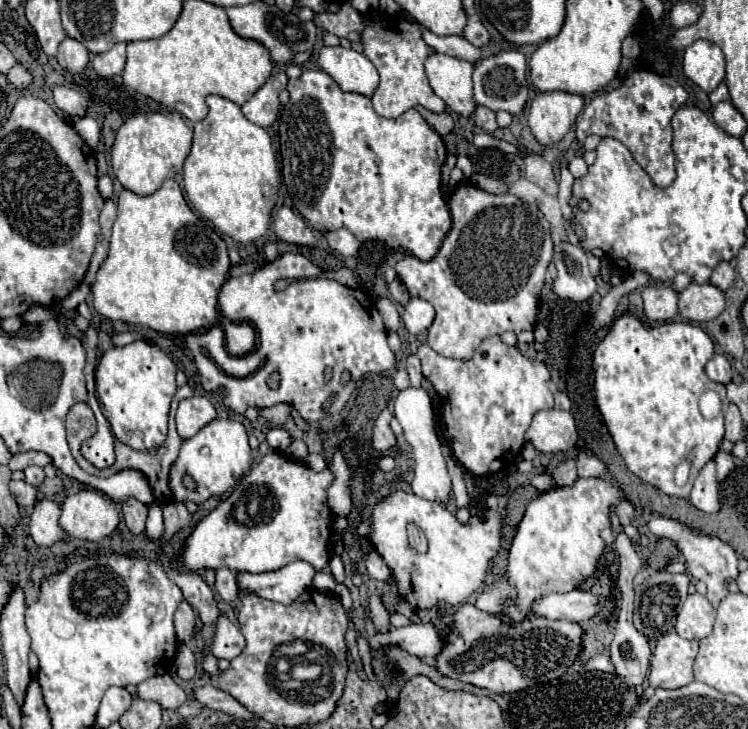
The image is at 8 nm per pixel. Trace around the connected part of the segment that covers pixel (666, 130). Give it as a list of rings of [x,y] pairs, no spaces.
[[[634,71],[626,81],[604,95],[596,95],[582,111],[582,119],[576,121],[576,137],[580,143],[592,133],[616,137],[622,141],[640,167],[660,187],[668,187],[674,177],[674,153],[672,153],[672,127],[670,119],[678,107],[688,99],[688,93],[674,77],[664,77],[654,71]]]

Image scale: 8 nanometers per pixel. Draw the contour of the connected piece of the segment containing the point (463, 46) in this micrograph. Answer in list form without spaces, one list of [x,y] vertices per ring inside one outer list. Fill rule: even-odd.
[[[430,31],[424,33],[424,41],[434,47],[438,53],[444,53],[444,55],[450,55],[450,57],[456,57],[456,59],[464,59],[464,61],[470,61],[470,63],[476,63],[480,57],[482,57],[482,51],[476,49],[472,43],[468,43],[466,39],[462,37],[438,37]]]

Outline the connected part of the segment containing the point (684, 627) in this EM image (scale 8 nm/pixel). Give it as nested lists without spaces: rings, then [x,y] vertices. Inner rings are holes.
[[[692,593],[688,595],[686,603],[682,605],[678,619],[676,619],[676,633],[682,639],[704,639],[706,635],[710,635],[712,627],[714,627],[714,619],[716,619],[716,611],[710,605],[710,601],[700,595],[700,593]]]

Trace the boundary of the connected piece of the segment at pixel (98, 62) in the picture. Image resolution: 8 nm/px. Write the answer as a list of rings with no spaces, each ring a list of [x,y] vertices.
[[[116,43],[110,51],[100,53],[92,59],[92,67],[100,77],[120,75],[126,65],[126,43]]]

